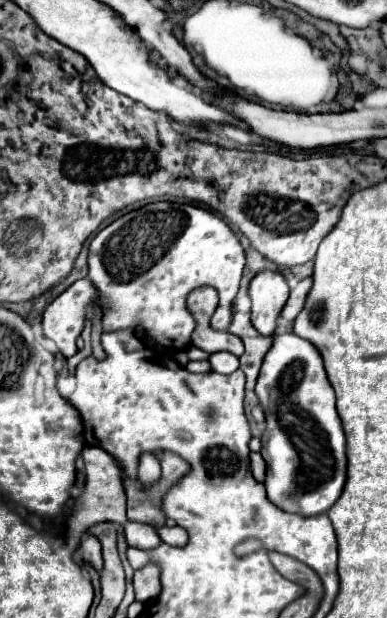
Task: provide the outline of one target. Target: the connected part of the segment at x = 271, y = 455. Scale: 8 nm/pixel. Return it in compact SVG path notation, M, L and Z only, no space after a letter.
M295 333L275 335L265 355L255 393L267 423L261 437L261 453L269 469L265 477L269 501L283 511L307 517L329 511L345 485L347 447L335 409L335 391L327 379L319 349Z

